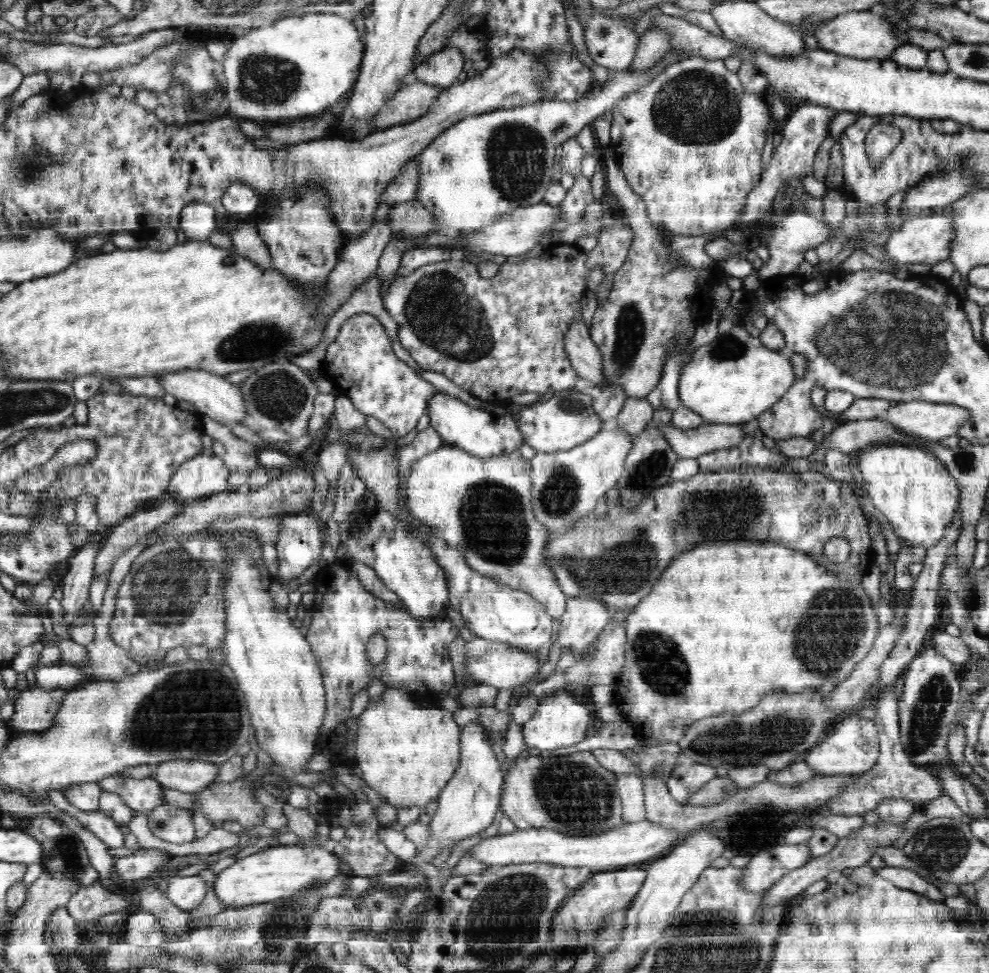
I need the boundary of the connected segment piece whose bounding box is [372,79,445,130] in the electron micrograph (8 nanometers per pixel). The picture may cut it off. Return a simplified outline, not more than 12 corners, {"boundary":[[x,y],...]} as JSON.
{"boundary":[[412,79],[378,115],[384,130],[426,115],[444,90]]}

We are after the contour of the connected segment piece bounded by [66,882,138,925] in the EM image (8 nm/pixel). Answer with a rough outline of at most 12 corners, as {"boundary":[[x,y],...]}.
{"boundary":[[100,882],[78,887],[67,902],[81,925],[127,912],[138,901]]}

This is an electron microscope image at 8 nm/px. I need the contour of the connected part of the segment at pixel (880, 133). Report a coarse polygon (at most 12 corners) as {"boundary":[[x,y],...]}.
{"boundary":[[886,124],[868,132],[866,153],[875,166],[902,141]]}

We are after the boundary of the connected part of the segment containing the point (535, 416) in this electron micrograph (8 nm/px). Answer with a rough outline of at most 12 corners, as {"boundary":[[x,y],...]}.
{"boundary":[[571,390],[526,406],[517,427],[542,453],[603,428],[592,396]]}

